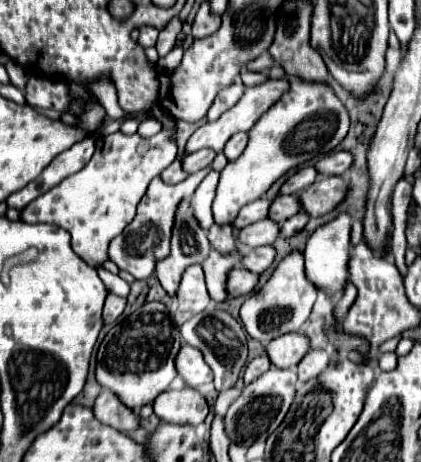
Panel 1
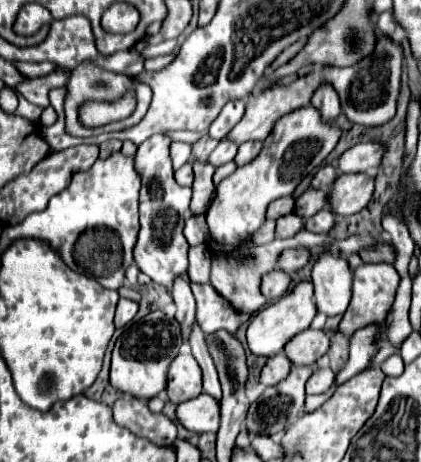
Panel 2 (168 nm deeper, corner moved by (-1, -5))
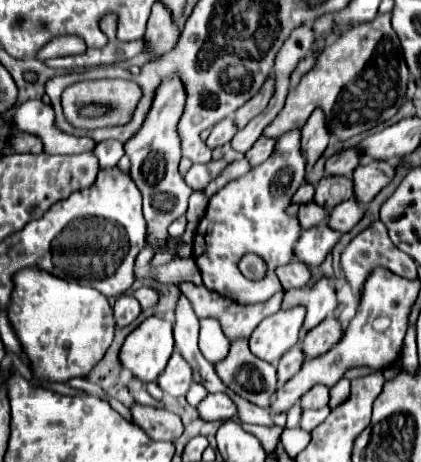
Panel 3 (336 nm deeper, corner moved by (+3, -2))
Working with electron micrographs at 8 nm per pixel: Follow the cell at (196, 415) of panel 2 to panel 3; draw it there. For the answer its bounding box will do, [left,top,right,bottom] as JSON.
[198,392,238,422]

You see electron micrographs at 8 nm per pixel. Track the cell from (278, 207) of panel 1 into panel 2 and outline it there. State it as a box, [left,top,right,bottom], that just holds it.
[296,189,326,219]

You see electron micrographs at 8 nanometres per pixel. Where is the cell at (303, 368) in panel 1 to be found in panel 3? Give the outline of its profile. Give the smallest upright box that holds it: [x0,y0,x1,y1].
[300,384,328,410]

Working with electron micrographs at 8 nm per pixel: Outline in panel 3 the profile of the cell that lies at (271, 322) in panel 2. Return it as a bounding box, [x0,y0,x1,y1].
[250,306,306,366]

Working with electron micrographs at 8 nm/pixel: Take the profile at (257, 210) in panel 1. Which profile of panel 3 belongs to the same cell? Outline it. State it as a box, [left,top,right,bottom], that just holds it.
[292,184,314,204]

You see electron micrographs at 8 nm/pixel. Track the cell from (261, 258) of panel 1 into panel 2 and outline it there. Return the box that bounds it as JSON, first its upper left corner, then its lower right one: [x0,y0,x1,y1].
[278,249,310,273]

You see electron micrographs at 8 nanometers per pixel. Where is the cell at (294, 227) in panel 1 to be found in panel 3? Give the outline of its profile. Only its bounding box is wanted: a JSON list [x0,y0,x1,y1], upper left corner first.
[328,200,364,232]

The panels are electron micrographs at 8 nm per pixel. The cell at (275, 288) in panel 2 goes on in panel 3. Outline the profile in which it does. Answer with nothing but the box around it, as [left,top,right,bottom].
[276,260,312,290]

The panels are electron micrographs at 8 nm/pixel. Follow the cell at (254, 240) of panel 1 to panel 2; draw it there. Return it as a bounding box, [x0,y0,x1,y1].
[276,213,304,239]

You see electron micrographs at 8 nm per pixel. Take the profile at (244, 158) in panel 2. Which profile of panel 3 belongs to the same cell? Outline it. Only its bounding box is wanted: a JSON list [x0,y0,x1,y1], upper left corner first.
[246,136,276,166]

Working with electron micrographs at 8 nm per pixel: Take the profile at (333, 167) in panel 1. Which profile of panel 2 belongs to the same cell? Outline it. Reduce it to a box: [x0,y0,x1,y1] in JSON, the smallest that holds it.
[338,143,384,175]

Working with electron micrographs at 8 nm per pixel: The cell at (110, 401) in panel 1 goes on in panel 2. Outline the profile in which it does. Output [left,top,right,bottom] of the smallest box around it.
[112,397,176,445]

